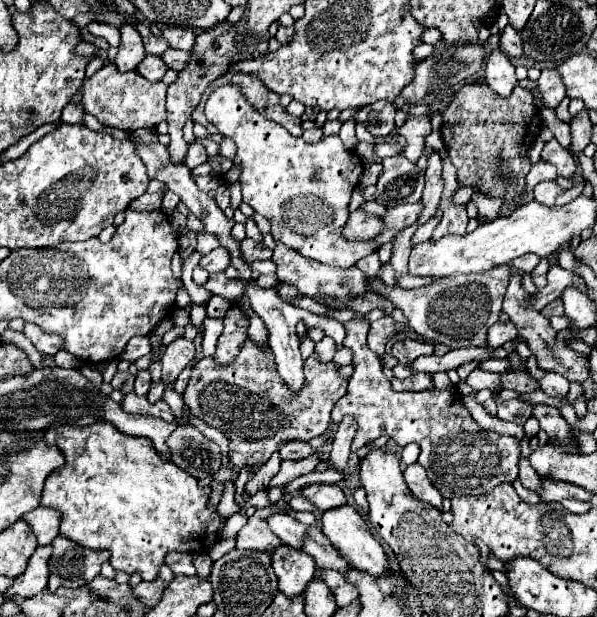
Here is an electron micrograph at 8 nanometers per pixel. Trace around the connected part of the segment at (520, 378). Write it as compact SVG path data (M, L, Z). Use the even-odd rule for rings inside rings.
M509 352L509 360L513 364L513 372L505 372L501 374L501 388L511 388L519 394L523 392L531 392L537 386L537 380L531 378L527 372L523 372L523 366L521 366L521 358L517 352Z

